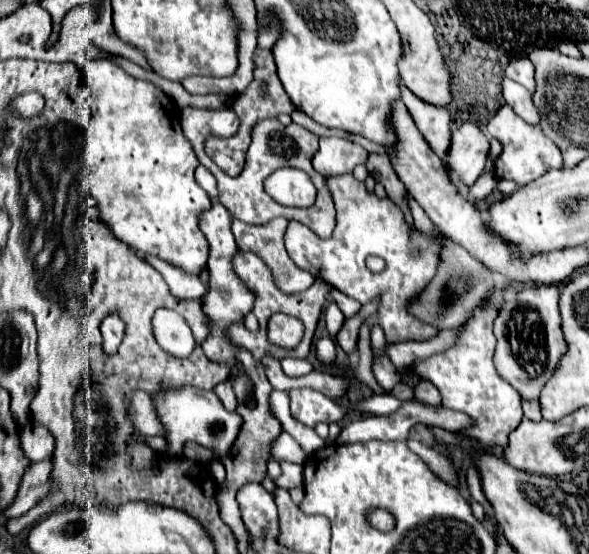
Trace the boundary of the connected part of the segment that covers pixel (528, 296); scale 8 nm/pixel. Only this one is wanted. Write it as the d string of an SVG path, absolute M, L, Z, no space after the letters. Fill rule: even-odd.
M533 285L521 289L515 295L515 301L511 305L507 303L505 307L501 307L499 317L495 319L495 369L509 385L519 391L523 399L539 399L541 389L559 365L559 359L567 353L557 301L557 285Z

